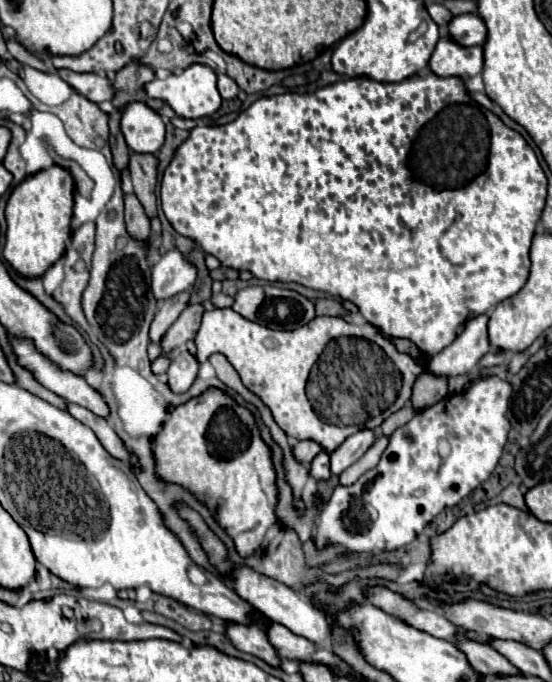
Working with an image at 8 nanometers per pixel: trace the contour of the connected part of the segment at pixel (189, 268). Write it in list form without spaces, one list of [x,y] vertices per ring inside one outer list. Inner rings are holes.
[[[170,250],[152,270],[152,294],[156,300],[166,300],[190,290],[194,280],[196,268],[178,250]]]

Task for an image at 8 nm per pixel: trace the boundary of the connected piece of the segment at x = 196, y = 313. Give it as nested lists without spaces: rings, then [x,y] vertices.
[[[200,304],[186,306],[184,312],[178,316],[178,320],[164,334],[164,338],[162,338],[162,354],[170,356],[176,348],[180,348],[188,340],[192,340],[196,336],[196,332],[198,332],[202,314],[204,314],[204,308]]]

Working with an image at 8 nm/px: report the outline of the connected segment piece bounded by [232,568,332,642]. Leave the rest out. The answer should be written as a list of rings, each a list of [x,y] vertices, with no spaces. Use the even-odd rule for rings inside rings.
[[[240,568],[240,570],[234,570],[234,586],[232,588],[236,590],[238,596],[248,600],[266,618],[284,624],[292,632],[296,632],[296,634],[300,634],[312,642],[324,642],[332,636],[332,624],[324,612],[320,612],[308,600],[302,600],[292,588],[288,588],[288,586],[284,586],[272,578],[266,578],[258,572],[252,572],[250,568]]]

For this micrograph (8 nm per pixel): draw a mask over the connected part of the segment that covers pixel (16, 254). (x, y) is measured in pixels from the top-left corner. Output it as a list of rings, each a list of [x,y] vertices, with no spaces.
[[[50,166],[20,182],[6,204],[6,242],[4,260],[24,278],[42,276],[62,254],[70,238],[74,206],[74,180],[68,170]]]

